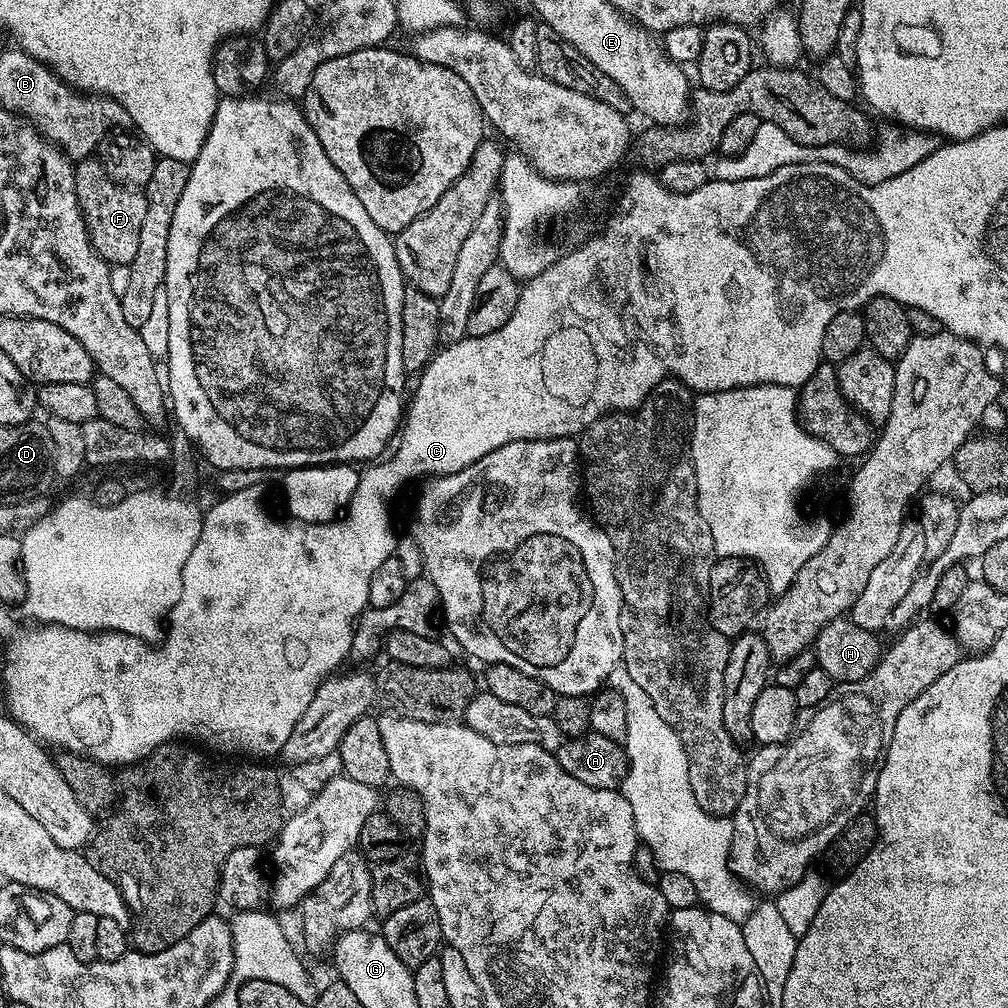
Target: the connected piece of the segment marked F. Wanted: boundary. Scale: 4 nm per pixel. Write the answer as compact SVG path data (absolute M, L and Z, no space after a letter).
M96 158L75 161L72 173L80 212L84 216L84 225L92 248L109 266L131 264L134 253L138 251L142 221L146 218L148 199L144 197L143 191L139 188L130 188L110 178L110 174L106 174L103 163Z

